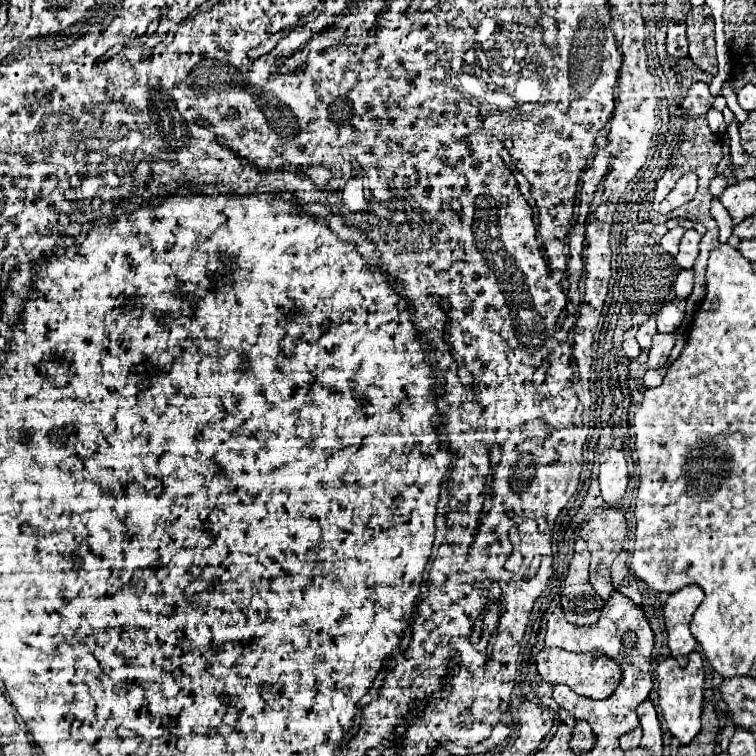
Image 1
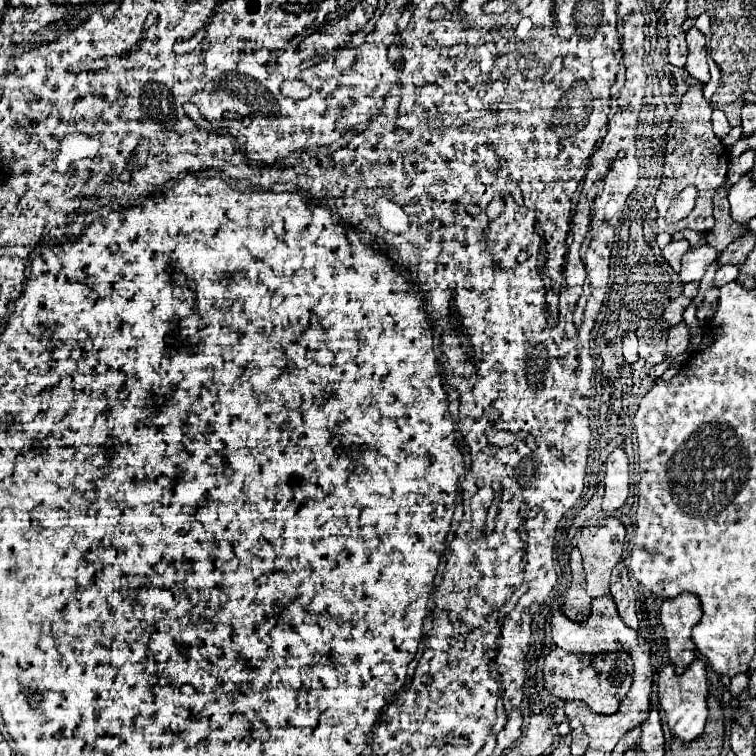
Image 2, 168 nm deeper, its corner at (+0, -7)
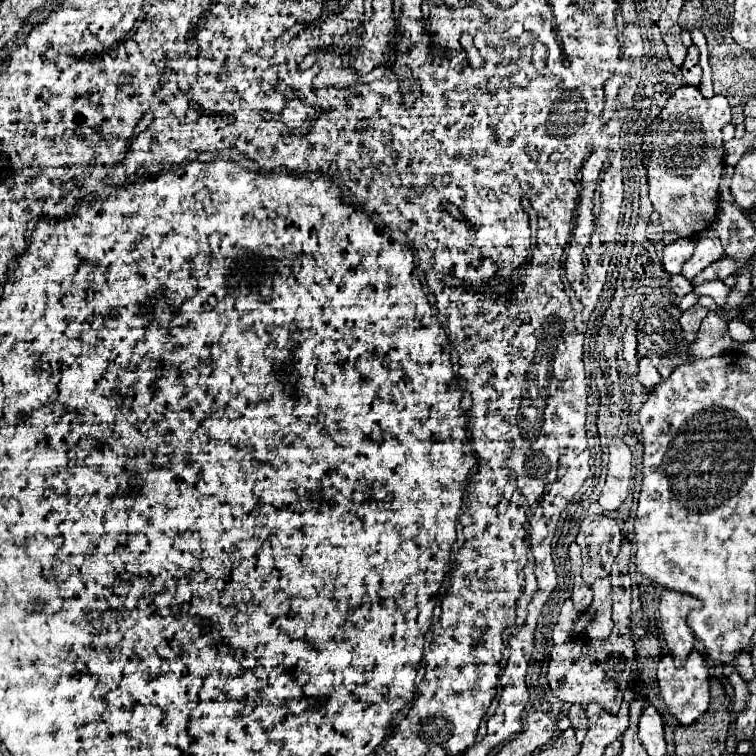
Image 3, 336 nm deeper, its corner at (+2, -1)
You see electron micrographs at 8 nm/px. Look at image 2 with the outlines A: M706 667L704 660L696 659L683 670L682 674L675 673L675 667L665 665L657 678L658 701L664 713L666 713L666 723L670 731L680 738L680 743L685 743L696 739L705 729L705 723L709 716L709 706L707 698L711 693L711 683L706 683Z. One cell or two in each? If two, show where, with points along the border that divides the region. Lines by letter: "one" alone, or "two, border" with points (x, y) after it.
A: one

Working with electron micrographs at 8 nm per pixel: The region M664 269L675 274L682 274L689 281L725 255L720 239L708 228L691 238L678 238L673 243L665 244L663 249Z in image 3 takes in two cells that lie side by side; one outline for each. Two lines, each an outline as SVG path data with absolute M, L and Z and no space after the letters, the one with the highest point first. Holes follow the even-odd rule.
M711 228L695 234L694 240L695 250L692 257L685 261L681 270L682 276L689 281L695 280L696 275L699 275L705 267L725 255L720 239L717 239Z
M694 237L678 238L673 243L665 244L663 249L664 269L671 273L681 274L682 266L692 257L694 250Z

